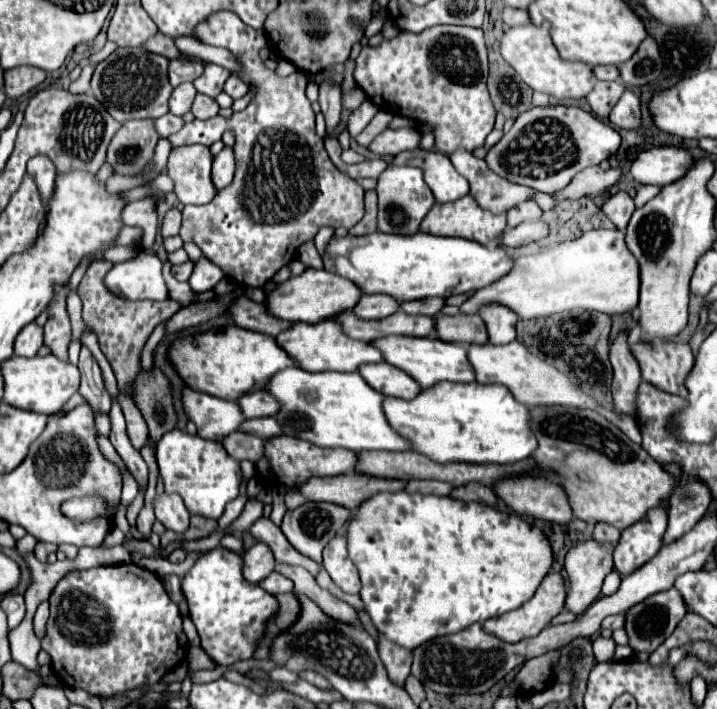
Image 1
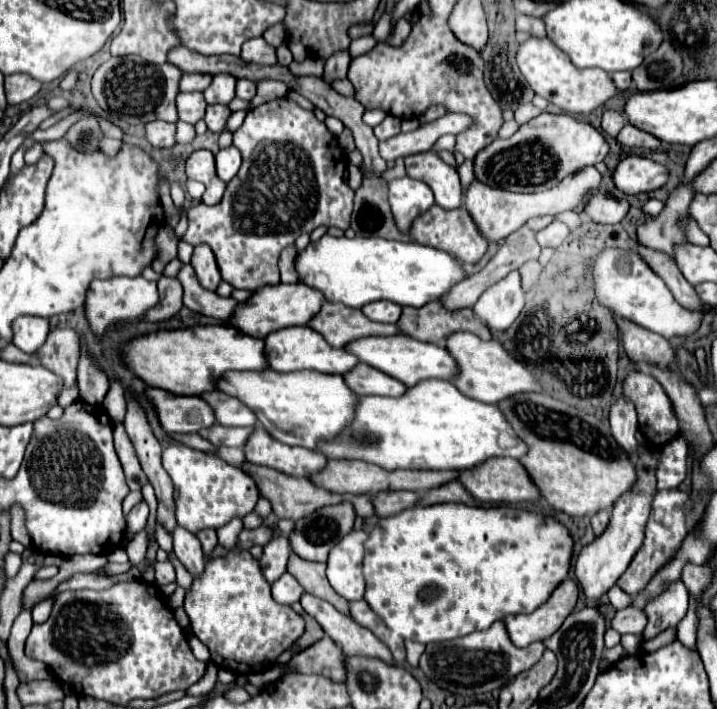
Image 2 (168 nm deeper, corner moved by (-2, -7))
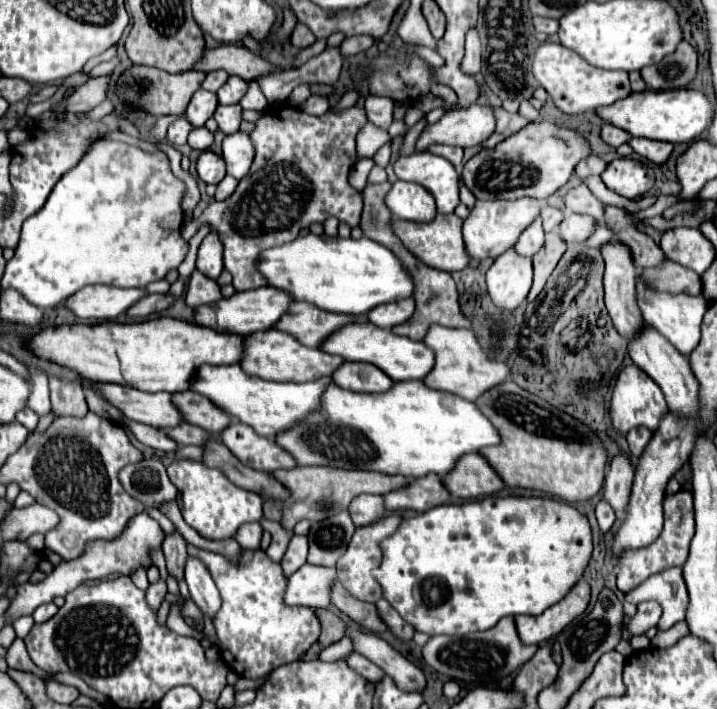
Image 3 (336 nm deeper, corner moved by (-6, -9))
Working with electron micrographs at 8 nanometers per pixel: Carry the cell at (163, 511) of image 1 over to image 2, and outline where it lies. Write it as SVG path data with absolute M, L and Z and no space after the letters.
M178 525L172 537L174 537L174 553L180 559L180 563L192 577L200 577L204 573L204 553L202 547L198 545L196 535Z

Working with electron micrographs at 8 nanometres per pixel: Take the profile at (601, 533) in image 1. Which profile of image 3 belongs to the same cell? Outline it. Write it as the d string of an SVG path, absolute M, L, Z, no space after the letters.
M600 499L600 503L596 505L596 519L598 519L598 525L600 525L602 533L608 533L610 527L614 525L616 513L614 513L614 509L610 507L610 503L606 503L606 499Z

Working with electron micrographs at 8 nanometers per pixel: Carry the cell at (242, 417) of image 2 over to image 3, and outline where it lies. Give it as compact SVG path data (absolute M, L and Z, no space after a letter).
M184 391L174 395L174 403L182 411L184 419L192 425L198 425L210 433L218 433L232 423L232 415L216 407L208 397L196 391Z

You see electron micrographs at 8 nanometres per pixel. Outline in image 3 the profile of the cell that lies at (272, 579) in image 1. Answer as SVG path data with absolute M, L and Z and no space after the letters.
M306 563L292 577L288 577L284 603L326 609L330 605L328 591L334 579L336 579L336 569Z

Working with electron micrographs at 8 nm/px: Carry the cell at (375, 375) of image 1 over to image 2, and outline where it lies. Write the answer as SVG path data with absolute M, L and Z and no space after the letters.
M358 363L354 369L350 369L348 373L342 375L346 385L350 389L354 389L356 395L388 395L388 397L400 397L406 387L392 379L390 375L366 365L366 363Z

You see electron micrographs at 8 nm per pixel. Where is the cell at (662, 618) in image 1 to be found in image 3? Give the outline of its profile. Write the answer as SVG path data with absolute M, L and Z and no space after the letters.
M672 567L656 573L634 591L626 593L626 601L658 601L662 607L662 617L658 621L658 631L670 629L674 623L686 617L688 609L688 589L682 579L682 569Z

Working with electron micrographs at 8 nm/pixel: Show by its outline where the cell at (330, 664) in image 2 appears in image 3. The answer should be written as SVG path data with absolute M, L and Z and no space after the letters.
M348 653L348 655L344 657L344 661L346 661L346 665L348 665L350 669L354 669L360 677L364 677L364 679L368 679L368 681L372 681L372 683L376 683L378 679L384 677L384 671L382 671L380 667L374 667L372 661L364 659L364 657L358 655L358 653Z

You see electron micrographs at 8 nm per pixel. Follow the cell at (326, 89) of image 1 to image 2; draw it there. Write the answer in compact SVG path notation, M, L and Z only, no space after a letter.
M344 49L344 51L336 51L336 53L332 53L330 57L328 57L328 61L326 61L326 69L324 69L324 81L334 81L334 79L338 79L338 77L346 77L346 73L348 73L348 65L350 65L350 53L348 53L348 49Z

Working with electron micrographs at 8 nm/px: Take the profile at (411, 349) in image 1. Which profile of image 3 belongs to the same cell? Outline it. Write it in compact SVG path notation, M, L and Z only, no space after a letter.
M350 323L350 327L342 327L334 335L330 335L320 345L320 349L326 353L332 353L332 355L340 355L346 361L372 363L378 369L382 369L396 383L410 381L410 379L424 379L436 363L434 351L430 351L430 347L426 347L424 343L412 341L406 337L398 337L390 329L380 329L374 323Z

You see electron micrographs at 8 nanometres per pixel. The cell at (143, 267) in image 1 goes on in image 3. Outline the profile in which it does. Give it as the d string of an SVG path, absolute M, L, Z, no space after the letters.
M86 285L64 305L80 319L116 319L146 297L146 289L120 289L114 285Z

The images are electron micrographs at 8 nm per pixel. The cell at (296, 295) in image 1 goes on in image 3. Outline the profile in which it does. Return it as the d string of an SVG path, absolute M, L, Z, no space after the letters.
M260 287L260 289L252 289L252 291L242 291L242 293L234 293L228 299L222 299L220 303L198 307L196 323L216 329L216 331L248 337L256 331L272 329L278 323L278 319L282 319L282 315L286 315L286 311L290 311L290 303L294 303L294 301L296 299L288 291L282 291L276 287Z

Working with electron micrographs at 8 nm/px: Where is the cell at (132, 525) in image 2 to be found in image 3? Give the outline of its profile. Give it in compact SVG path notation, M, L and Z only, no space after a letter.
M138 513L132 517L132 521L126 525L124 533L114 539L114 541L98 541L98 543L90 543L86 547L86 553L78 559L72 559L72 561L66 561L58 567L54 567L52 573L46 575L46 579L38 581L38 583L22 583L18 587L18 593L10 605L10 609L6 611L8 613L8 619L14 621L22 615L32 615L32 611L38 607L38 605L44 605L44 603L50 603L54 601L54 597L64 597L68 595L70 591L74 591L78 585L82 585L84 581L88 579L100 579L100 577L106 577L114 571L120 571L124 575L130 575L138 565L144 565L144 567L150 567L150 559L148 559L148 549L150 547L158 547L164 539L164 531L160 529L160 525L156 521L150 521L150 517L146 513Z

